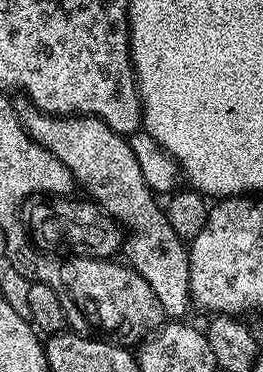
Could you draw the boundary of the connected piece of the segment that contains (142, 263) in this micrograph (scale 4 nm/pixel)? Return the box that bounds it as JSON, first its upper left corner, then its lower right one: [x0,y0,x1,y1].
[17,102,192,321]

